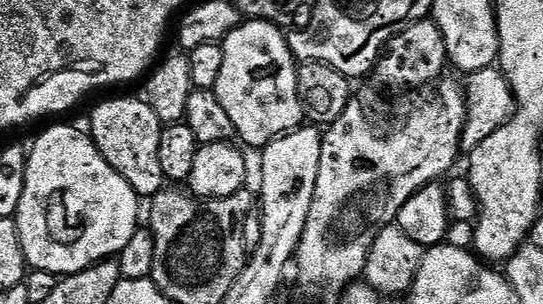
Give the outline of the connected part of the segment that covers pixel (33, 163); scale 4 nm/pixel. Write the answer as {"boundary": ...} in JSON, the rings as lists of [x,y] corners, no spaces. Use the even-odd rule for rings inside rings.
{"boundary":[[[50,127],[38,140],[34,143],[34,148],[29,148],[26,156],[26,172],[24,173],[24,197],[20,197],[20,205],[16,222],[18,224],[18,232],[20,233],[20,245],[24,245],[24,257],[27,264],[33,270],[47,271],[56,276],[71,275],[72,273],[80,273],[84,269],[88,269],[94,263],[100,263],[104,259],[113,259],[118,257],[128,241],[132,239],[132,235],[140,228],[138,222],[138,203],[140,197],[132,189],[132,185],[128,185],[128,181],[124,181],[124,177],[120,177],[120,173],[116,173],[116,169],[112,169],[112,165],[100,153],[100,149],[95,145],[94,140],[90,138],[85,130],[77,131],[74,127]]]}

